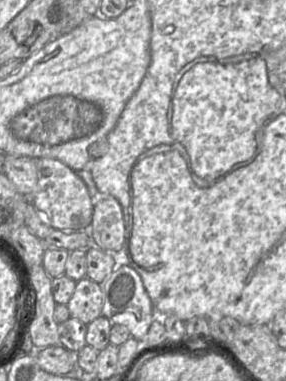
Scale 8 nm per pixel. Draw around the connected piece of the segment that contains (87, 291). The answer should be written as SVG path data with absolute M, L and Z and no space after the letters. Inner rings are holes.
M84 277L76 282L75 290L68 304L72 318L89 324L102 314L103 292L101 286Z

